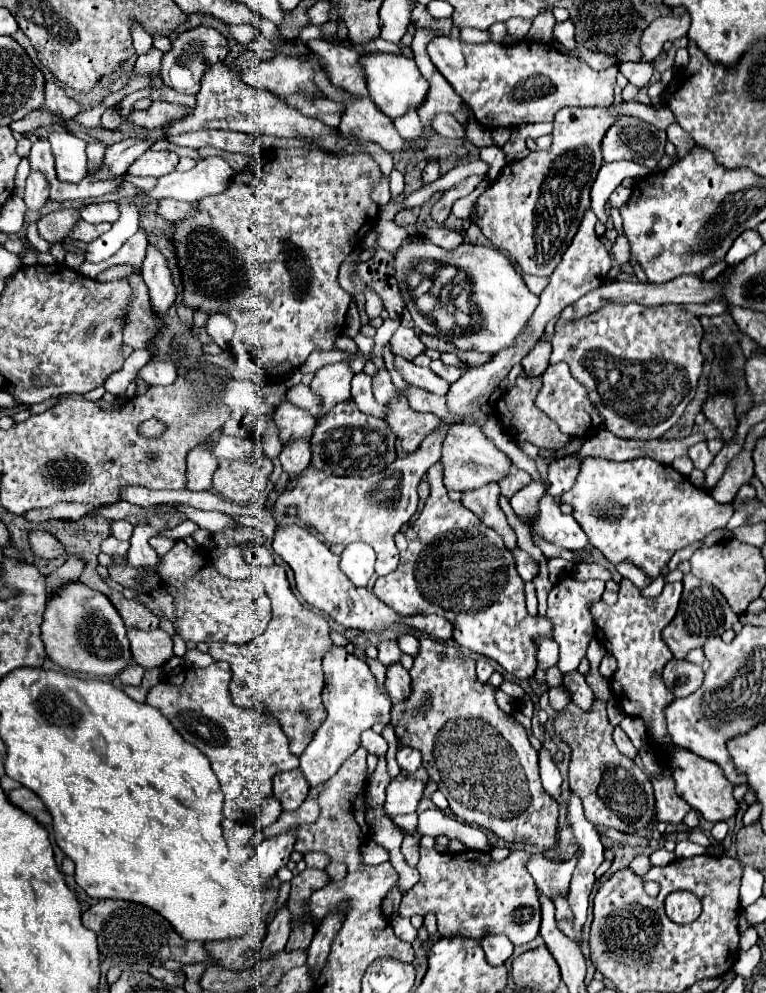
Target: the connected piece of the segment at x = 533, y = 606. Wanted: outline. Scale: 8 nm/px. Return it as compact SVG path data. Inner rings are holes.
M527 582L525 584L525 596L527 596L527 610L529 614L537 614L537 594L535 594L535 586L533 582Z

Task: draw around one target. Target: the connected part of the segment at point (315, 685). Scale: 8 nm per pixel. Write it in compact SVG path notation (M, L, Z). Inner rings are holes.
M279 564L271 567L253 566L253 574L249 578L263 582L273 604L273 616L267 632L247 644L213 642L209 646L209 654L215 660L229 662L233 670L233 680L229 684L233 704L241 708L250 708L258 701L266 704L271 716L281 724L285 736L289 738L289 750L293 754L301 754L325 718L321 704L321 658L331 646L329 622L321 614L313 614L311 608L305 608L295 598L285 570Z

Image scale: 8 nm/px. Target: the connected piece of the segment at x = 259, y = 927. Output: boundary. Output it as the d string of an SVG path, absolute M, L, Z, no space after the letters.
M259 916L253 926L247 930L247 934L239 938L227 938L227 940L211 940L205 942L205 948L221 962L221 966L229 966L231 970L245 970L257 966L263 958L257 956L261 942L265 938L265 922L263 916Z

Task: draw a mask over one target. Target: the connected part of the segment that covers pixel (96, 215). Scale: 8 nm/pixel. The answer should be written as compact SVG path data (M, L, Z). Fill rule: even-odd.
M97 202L81 208L81 218L89 224L99 224L99 222L115 222L119 218L119 208L115 202Z

